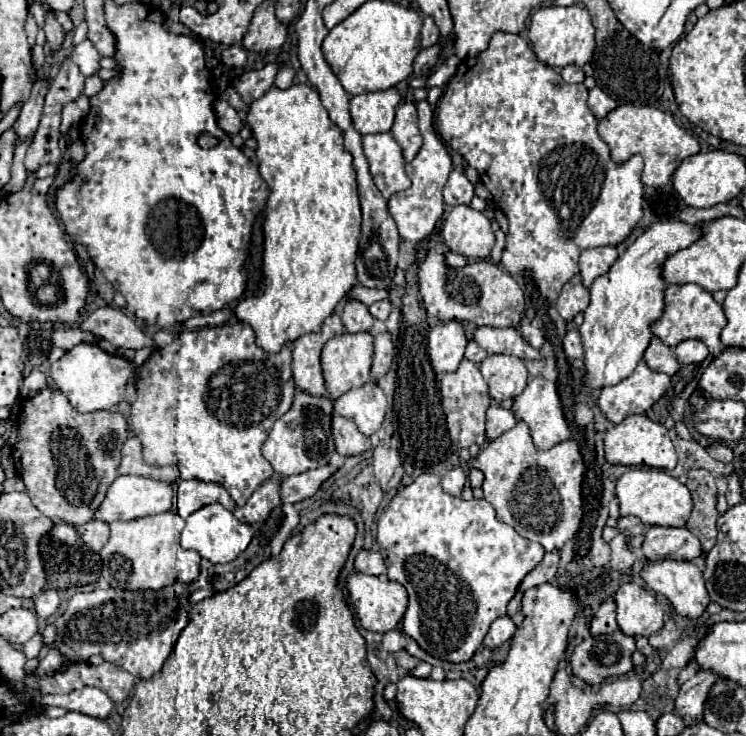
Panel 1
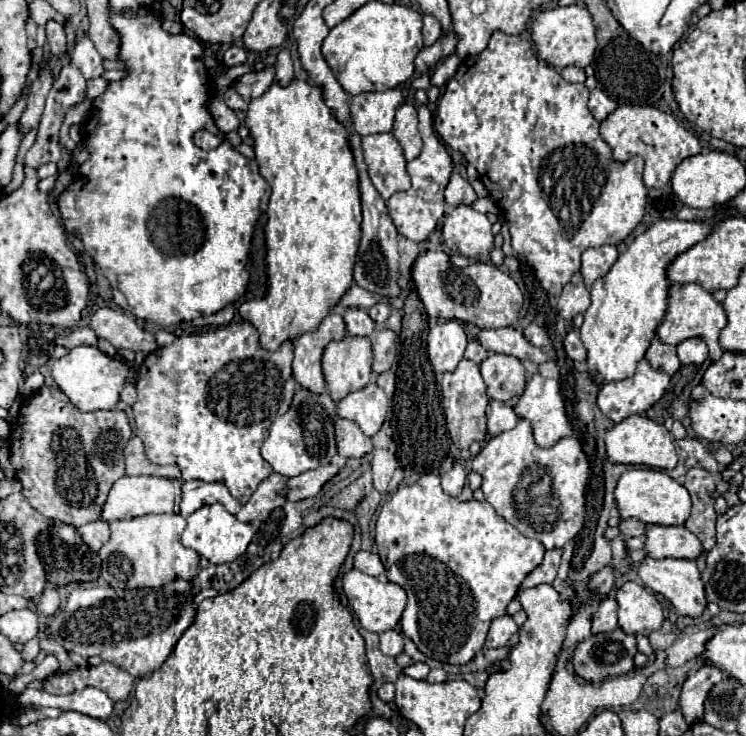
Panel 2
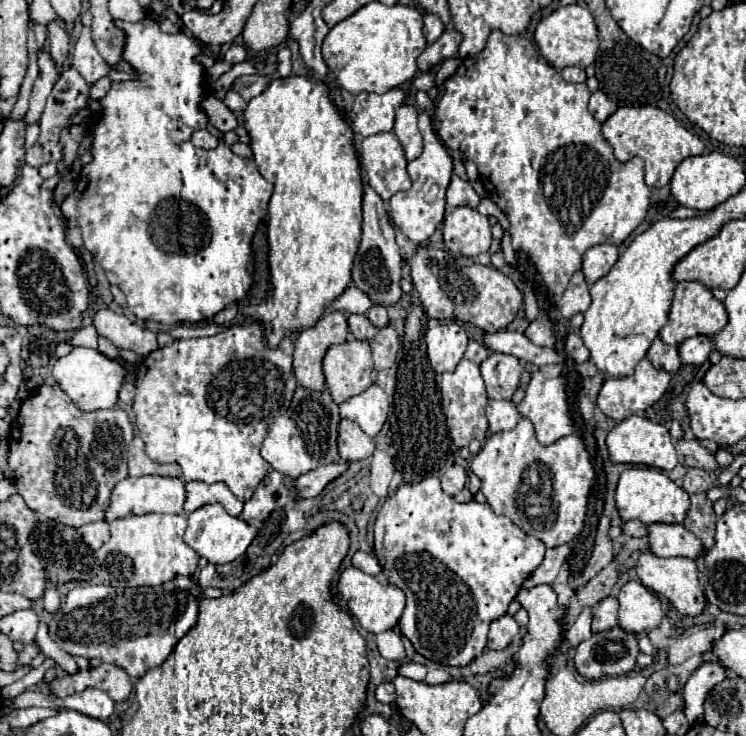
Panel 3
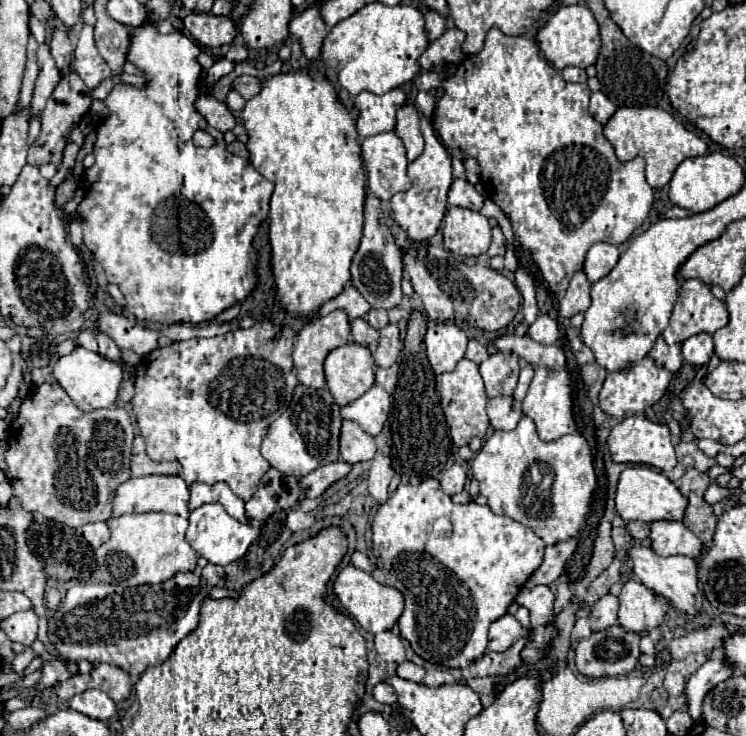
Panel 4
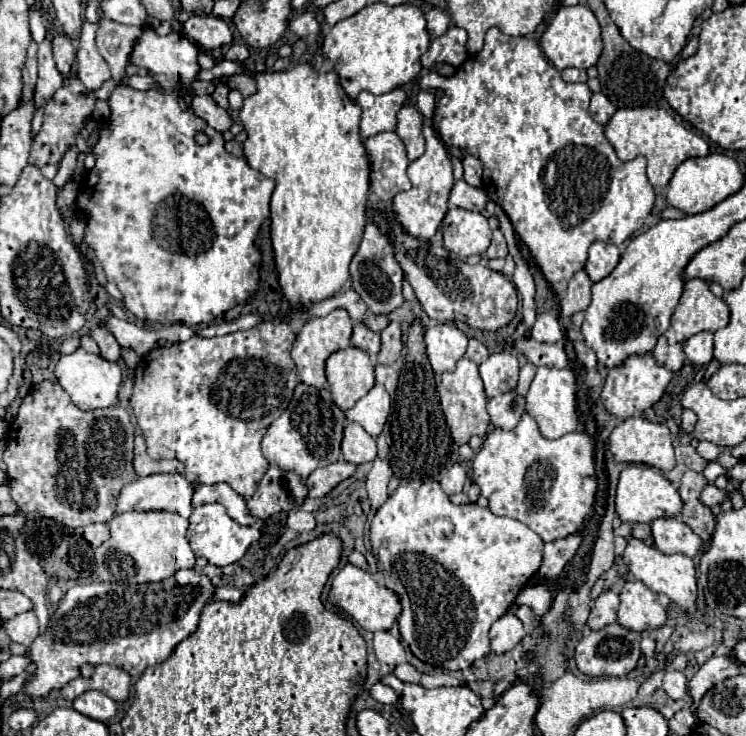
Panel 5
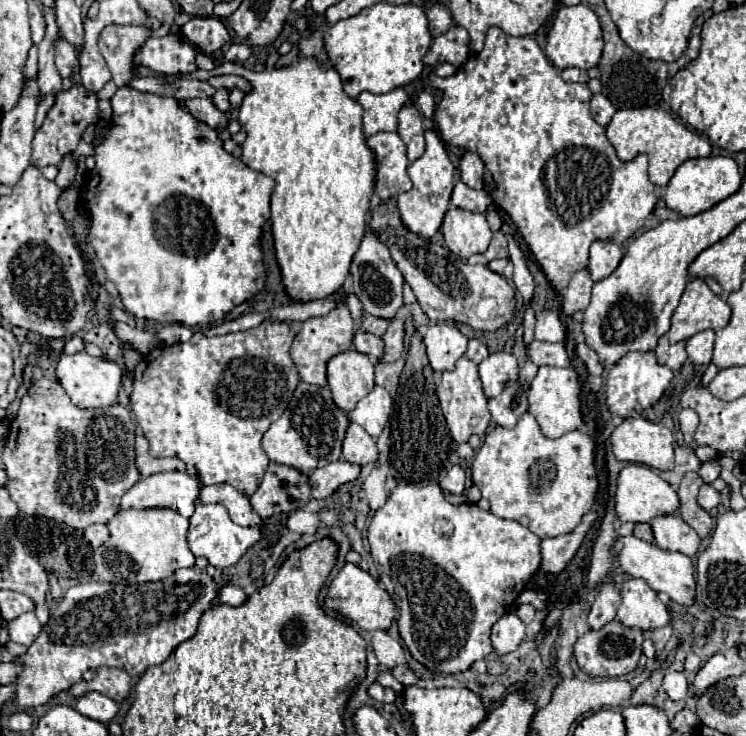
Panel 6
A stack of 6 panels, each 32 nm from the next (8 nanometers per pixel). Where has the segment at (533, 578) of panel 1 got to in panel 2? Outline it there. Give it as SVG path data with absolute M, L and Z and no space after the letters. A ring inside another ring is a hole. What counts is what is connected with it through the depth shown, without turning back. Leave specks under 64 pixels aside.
M564 548L548 550L546 556L544 556L544 560L542 560L542 564L526 576L526 580L522 582L522 588L534 588L538 584L552 584L554 578L556 578L562 554L564 554Z

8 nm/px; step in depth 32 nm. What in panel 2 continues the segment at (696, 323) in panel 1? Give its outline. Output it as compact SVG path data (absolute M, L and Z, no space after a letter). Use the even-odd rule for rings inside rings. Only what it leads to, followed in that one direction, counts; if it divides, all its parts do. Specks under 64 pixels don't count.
M696 282L672 284L668 312L664 316L664 322L656 330L656 334L664 344L670 344L670 346L678 346L682 340L700 336L708 342L710 360L716 362L722 356L722 350L718 346L718 334L726 326L726 322L728 322L728 318L726 318L724 306L720 302L716 302L714 296L708 290L704 290L700 284L696 284Z

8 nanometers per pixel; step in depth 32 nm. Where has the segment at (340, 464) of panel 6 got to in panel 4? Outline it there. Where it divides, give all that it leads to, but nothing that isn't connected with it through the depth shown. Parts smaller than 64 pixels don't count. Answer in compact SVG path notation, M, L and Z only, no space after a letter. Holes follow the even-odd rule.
M344 460L326 464L322 468L316 468L308 476L300 478L300 486L304 488L304 496L306 498L318 498L318 496L322 496L334 482L346 478L350 470L352 470L352 464L348 464Z

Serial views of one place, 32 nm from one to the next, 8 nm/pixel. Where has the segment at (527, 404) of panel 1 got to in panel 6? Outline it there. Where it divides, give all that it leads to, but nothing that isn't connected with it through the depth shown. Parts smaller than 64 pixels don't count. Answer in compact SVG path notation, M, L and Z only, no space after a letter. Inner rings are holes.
M540 366L528 392L528 402L530 402L528 412L538 420L542 432L548 438L558 438L582 426L582 398L580 396L582 396L582 384L574 368Z

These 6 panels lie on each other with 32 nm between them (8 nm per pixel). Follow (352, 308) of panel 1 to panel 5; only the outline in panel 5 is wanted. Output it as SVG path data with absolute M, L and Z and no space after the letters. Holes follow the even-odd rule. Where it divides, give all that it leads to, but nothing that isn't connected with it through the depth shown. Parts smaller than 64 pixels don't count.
M356 324L354 326L354 334L352 334L352 344L360 350L366 350L372 358L378 356L380 352L380 336L372 330L368 330L364 324Z

